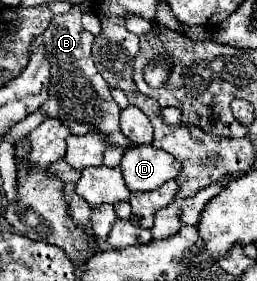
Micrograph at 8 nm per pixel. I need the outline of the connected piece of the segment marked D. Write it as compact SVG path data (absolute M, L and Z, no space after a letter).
M132 146L120 162L124 182L130 192L146 192L160 188L166 180L180 174L180 162L164 150L152 146Z

